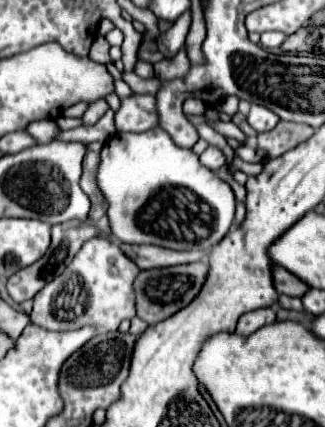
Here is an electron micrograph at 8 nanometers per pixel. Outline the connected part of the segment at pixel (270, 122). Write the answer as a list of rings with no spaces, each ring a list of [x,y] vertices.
[[[252,104],[250,108],[250,114],[248,114],[248,124],[256,130],[256,132],[268,132],[270,128],[274,128],[278,124],[278,116],[268,110],[266,106],[258,106],[258,104]]]

